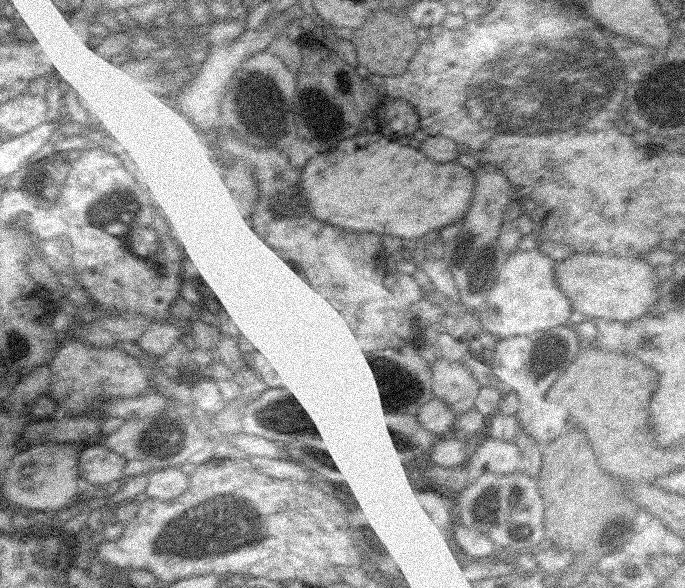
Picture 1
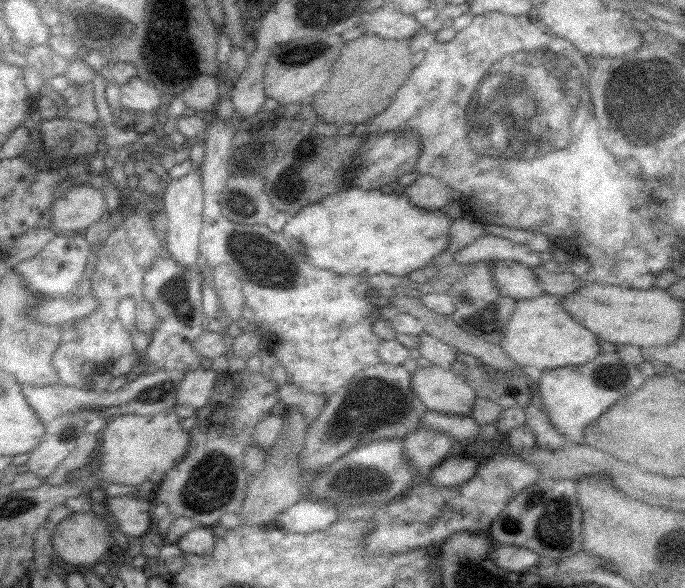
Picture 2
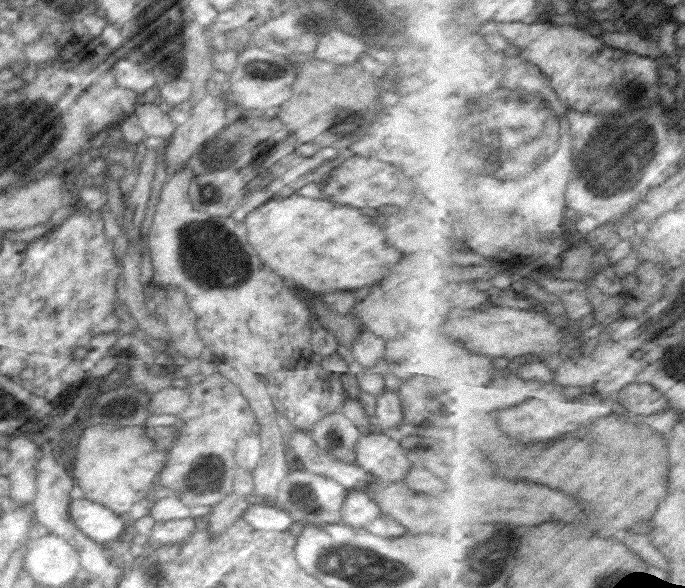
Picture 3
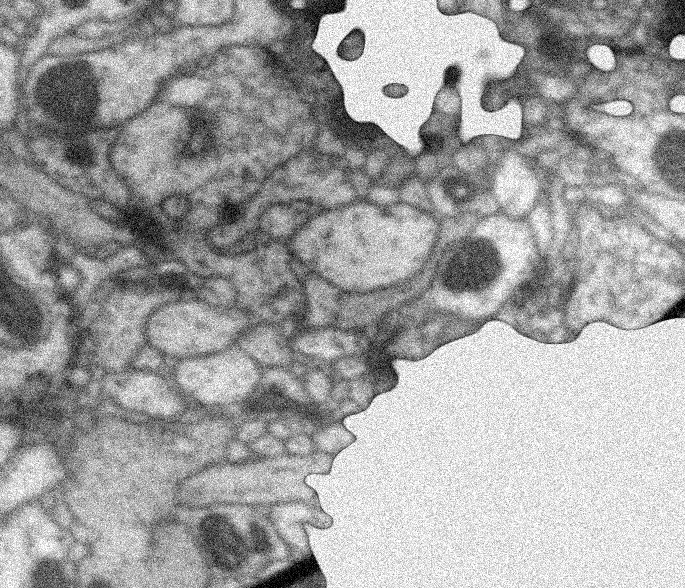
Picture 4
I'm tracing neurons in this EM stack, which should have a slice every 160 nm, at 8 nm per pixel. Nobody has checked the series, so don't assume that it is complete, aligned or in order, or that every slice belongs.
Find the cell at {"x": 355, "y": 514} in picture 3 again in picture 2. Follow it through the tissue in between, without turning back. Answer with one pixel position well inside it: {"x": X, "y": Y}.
{"x": 428, "y": 448}

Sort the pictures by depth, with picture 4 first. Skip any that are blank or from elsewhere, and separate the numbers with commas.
4, 3, 2, 1

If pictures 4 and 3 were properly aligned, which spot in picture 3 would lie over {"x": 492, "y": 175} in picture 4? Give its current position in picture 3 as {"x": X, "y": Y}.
{"x": 199, "y": 166}

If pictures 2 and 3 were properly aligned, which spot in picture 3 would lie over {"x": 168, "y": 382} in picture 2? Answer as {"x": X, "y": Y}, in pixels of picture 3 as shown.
{"x": 142, "y": 389}

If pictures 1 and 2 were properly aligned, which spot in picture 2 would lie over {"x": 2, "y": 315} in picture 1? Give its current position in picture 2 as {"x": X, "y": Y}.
{"x": 61, "y": 392}

